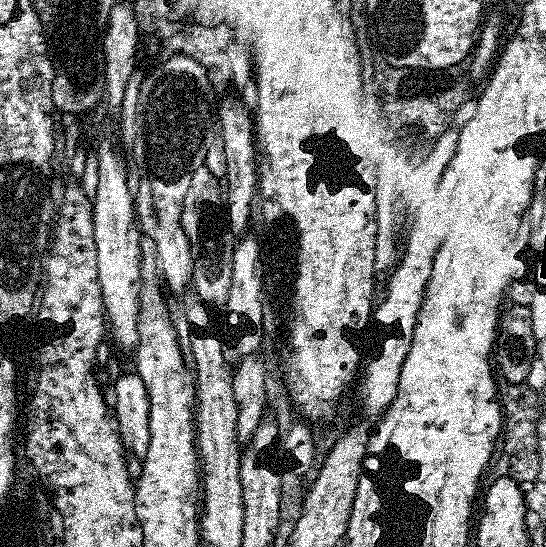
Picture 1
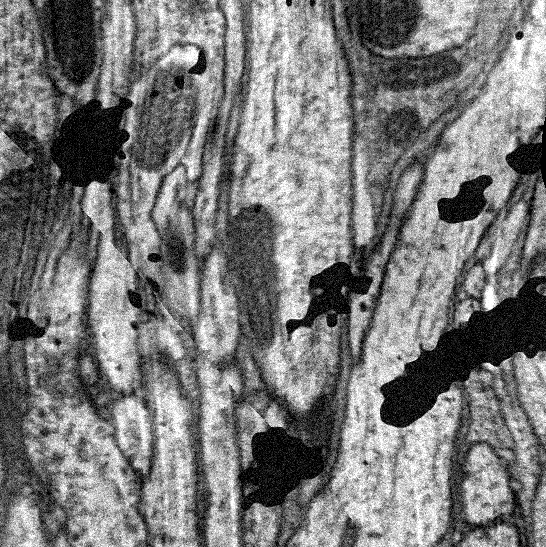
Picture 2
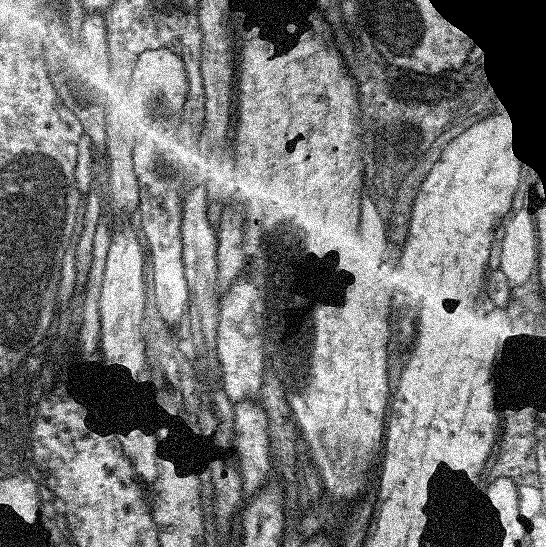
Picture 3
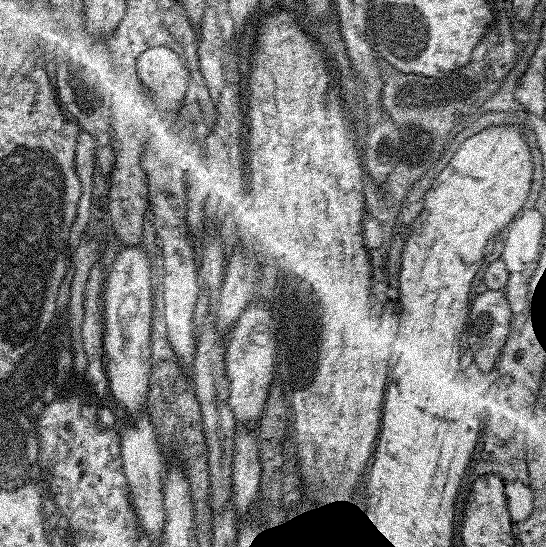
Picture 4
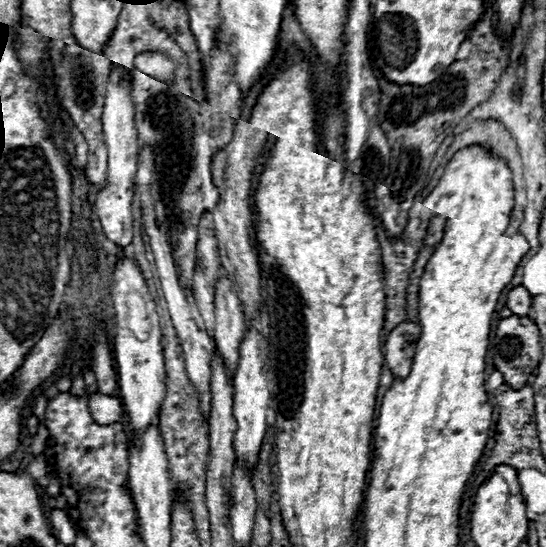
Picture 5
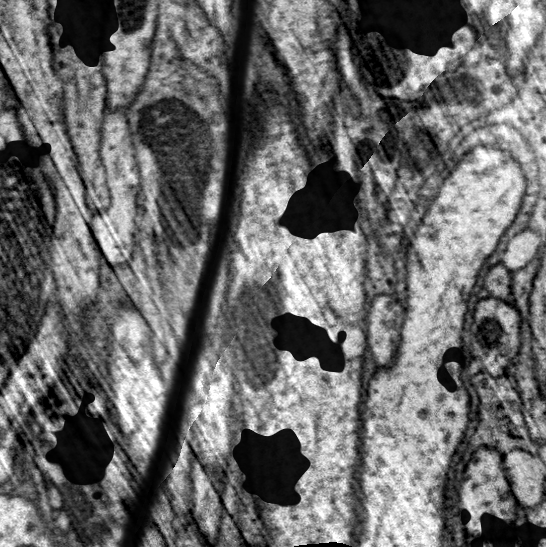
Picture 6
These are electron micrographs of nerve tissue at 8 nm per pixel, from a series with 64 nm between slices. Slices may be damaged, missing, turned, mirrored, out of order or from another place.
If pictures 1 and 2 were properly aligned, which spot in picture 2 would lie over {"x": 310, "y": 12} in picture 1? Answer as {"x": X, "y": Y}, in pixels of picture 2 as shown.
{"x": 302, "y": 6}

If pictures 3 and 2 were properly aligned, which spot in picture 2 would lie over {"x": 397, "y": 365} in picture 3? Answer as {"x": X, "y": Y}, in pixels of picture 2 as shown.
{"x": 355, "y": 332}

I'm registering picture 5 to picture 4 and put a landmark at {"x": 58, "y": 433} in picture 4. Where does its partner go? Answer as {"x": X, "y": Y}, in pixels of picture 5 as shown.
{"x": 61, "y": 418}

